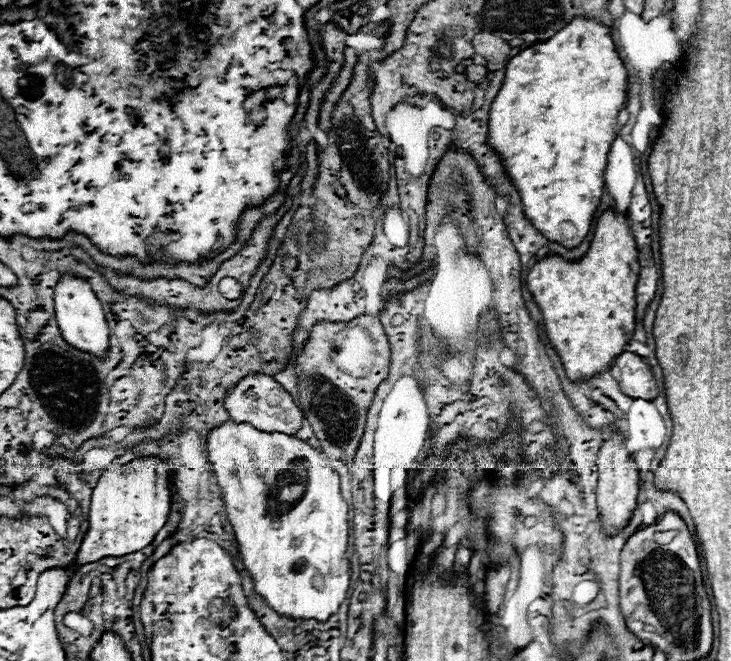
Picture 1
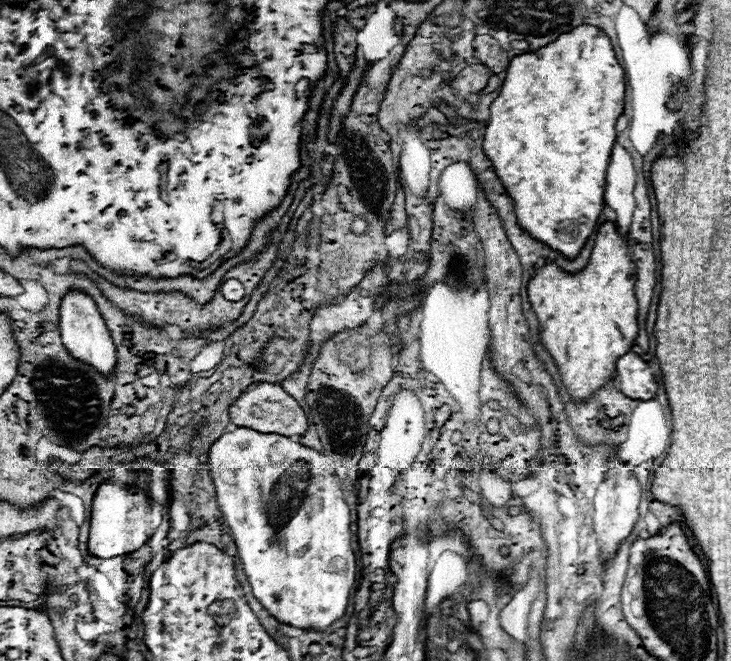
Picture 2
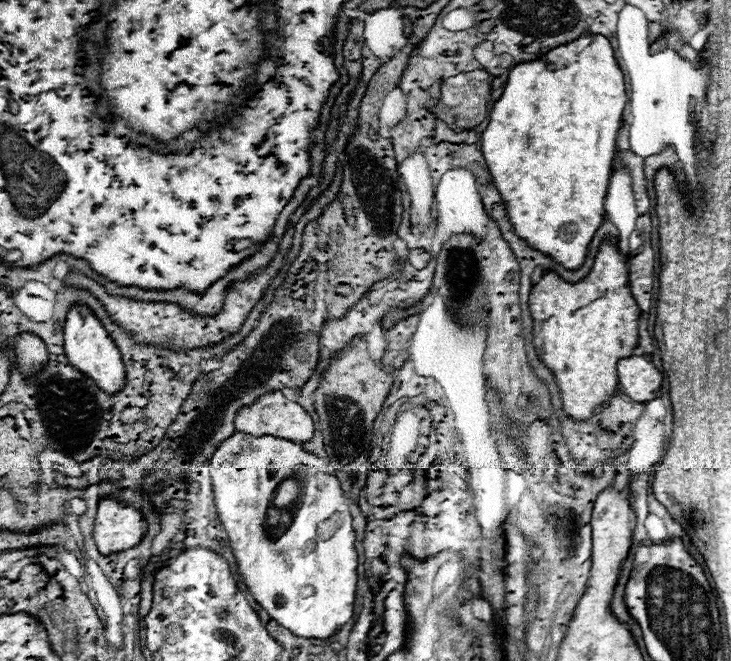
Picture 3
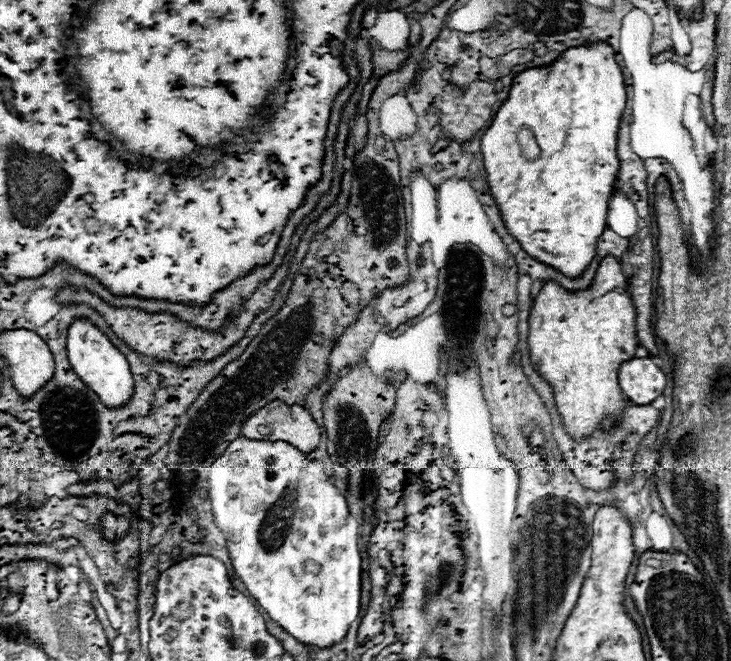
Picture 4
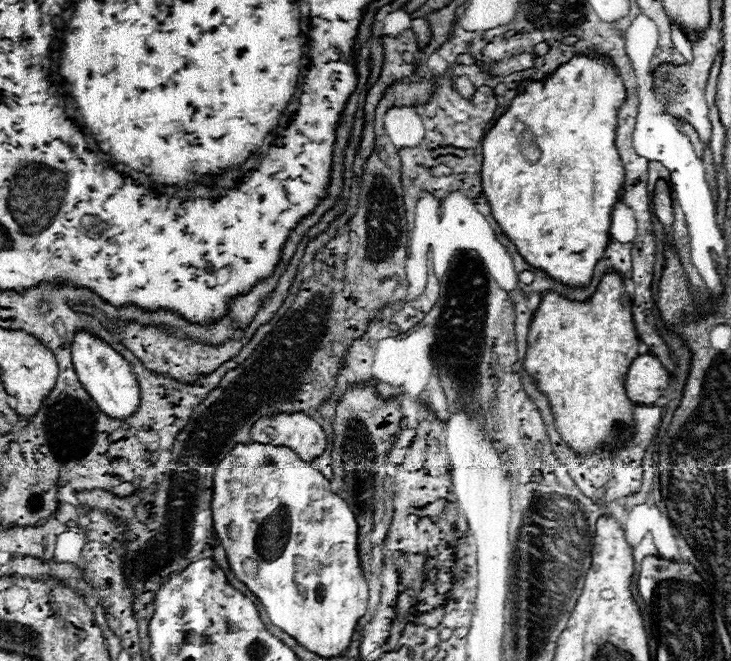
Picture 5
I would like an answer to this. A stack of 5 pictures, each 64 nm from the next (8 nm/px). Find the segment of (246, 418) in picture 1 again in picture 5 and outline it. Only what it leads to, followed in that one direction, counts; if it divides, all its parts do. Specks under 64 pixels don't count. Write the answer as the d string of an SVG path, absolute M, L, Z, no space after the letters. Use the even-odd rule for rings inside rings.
M304 412L262 416L254 422L250 440L260 444L286 444L306 462L312 462L326 448L326 434L322 426Z

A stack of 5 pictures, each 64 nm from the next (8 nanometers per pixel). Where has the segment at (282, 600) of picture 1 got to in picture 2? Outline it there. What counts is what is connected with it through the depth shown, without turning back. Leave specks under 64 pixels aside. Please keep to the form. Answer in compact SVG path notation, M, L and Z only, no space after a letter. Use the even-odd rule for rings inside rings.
M232 426L226 428L224 434L210 446L208 468L216 486L220 512L224 514L224 520L238 546L252 592L262 606L274 618L296 628L326 630L334 620L342 618L356 576L356 556L350 540L350 508L344 502L340 478L332 470L332 460L308 446L302 446L300 442L294 442L288 436L262 434L252 428ZM286 480L304 482L306 490L302 496L292 498L292 502L286 506L290 508L288 516L270 514L274 490Z

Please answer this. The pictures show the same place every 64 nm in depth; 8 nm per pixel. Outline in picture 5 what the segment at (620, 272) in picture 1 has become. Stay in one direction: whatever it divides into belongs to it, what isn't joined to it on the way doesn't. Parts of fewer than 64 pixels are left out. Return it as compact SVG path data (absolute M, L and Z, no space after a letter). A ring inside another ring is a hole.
M608 270L594 296L584 302L568 300L552 290L542 296L530 322L524 368L548 396L556 428L568 446L586 454L630 438L634 402L626 396L624 376L636 356L638 334L632 304L624 278L616 270Z

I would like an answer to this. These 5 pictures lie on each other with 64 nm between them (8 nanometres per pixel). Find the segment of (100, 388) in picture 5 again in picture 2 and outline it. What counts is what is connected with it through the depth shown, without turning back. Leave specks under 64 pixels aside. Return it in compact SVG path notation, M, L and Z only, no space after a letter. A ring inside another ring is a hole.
M68 290L60 300L60 334L66 350L80 360L86 360L100 372L110 372L116 364L116 348L104 324L96 302L82 290Z

